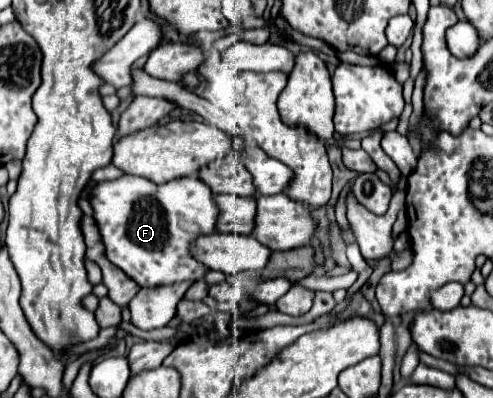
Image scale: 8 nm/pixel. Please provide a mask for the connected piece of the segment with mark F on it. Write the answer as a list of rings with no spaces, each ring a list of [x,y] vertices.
[[[123,175],[115,181],[97,183],[93,189],[91,205],[101,239],[105,243],[107,259],[127,277],[131,277],[139,287],[163,287],[181,281],[199,281],[209,271],[201,261],[195,261],[195,257],[191,257],[191,245],[197,237],[211,235],[215,231],[219,205],[215,205],[215,195],[211,193],[211,187],[203,185],[203,181],[199,181],[197,177],[183,177],[177,181],[155,185],[145,177]]]

